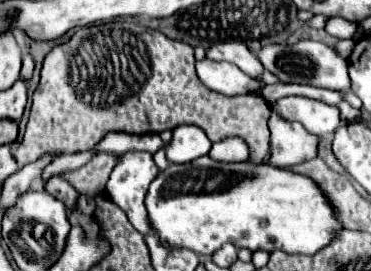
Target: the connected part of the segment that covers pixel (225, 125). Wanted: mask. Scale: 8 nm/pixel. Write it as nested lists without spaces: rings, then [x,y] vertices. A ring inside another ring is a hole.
[[[111,21],[103,25],[91,25],[79,29],[67,43],[51,49],[43,61],[41,81],[33,93],[33,107],[29,123],[25,129],[23,143],[17,149],[19,167],[37,161],[41,153],[79,153],[89,151],[93,145],[109,131],[123,131],[131,135],[161,133],[165,129],[175,129],[179,125],[197,125],[205,129],[211,141],[221,141],[225,137],[241,137],[249,147],[249,159],[261,163],[269,153],[269,119],[271,107],[259,95],[237,95],[227,97],[217,91],[207,89],[195,73],[193,47],[165,37],[159,29],[143,27],[141,23]],[[113,35],[125,35],[125,61],[119,61],[117,49],[113,49]]]

